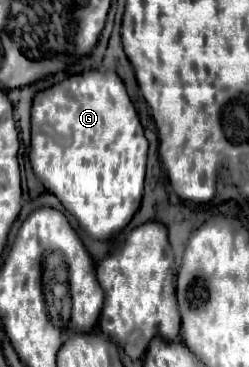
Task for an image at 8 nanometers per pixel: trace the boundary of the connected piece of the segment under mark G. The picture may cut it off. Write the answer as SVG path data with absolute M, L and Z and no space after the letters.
M87 70L39 92L31 108L29 162L45 190L61 200L91 238L109 240L121 232L139 210L147 163L147 138L131 98L127 100L127 90L121 78L113 70Z

